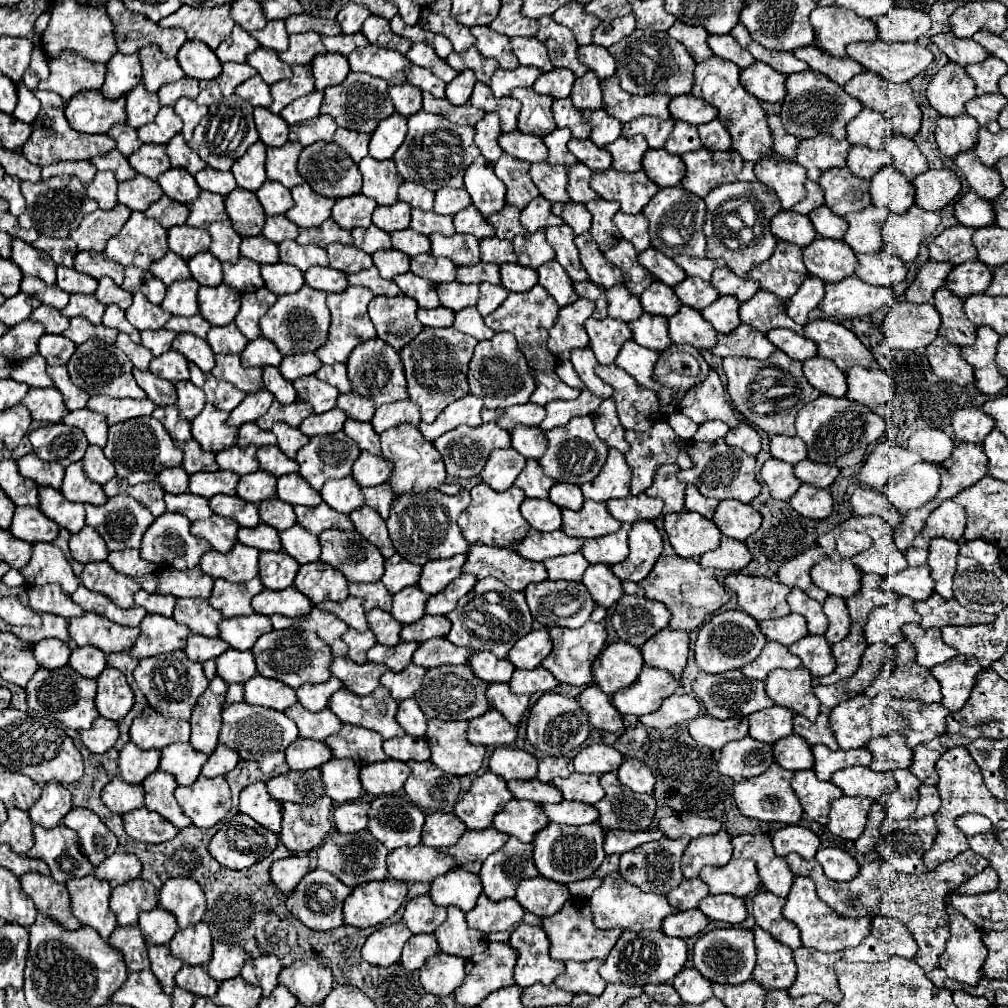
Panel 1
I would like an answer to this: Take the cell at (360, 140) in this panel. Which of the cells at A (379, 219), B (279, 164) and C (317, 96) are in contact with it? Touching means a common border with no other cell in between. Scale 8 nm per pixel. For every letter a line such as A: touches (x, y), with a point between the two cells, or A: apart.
A: apart
B: apart
C: apart

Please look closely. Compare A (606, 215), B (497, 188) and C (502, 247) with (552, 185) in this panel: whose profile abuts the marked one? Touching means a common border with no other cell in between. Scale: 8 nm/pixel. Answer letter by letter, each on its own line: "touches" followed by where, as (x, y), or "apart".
A: apart
B: apart
C: apart

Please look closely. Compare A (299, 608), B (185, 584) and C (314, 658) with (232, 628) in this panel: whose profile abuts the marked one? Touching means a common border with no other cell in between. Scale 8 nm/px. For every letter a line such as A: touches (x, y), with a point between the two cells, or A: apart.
A: touches (262, 614)
B: apart
C: touches (260, 637)

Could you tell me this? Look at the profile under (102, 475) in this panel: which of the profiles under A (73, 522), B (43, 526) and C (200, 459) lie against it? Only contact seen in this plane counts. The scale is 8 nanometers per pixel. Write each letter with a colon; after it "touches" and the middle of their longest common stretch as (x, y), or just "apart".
A: apart
B: apart
C: apart

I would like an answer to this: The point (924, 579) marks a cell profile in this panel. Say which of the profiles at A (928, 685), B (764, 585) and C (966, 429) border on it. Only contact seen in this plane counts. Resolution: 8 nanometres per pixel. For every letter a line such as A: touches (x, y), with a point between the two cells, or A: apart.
A: apart
B: apart
C: apart

